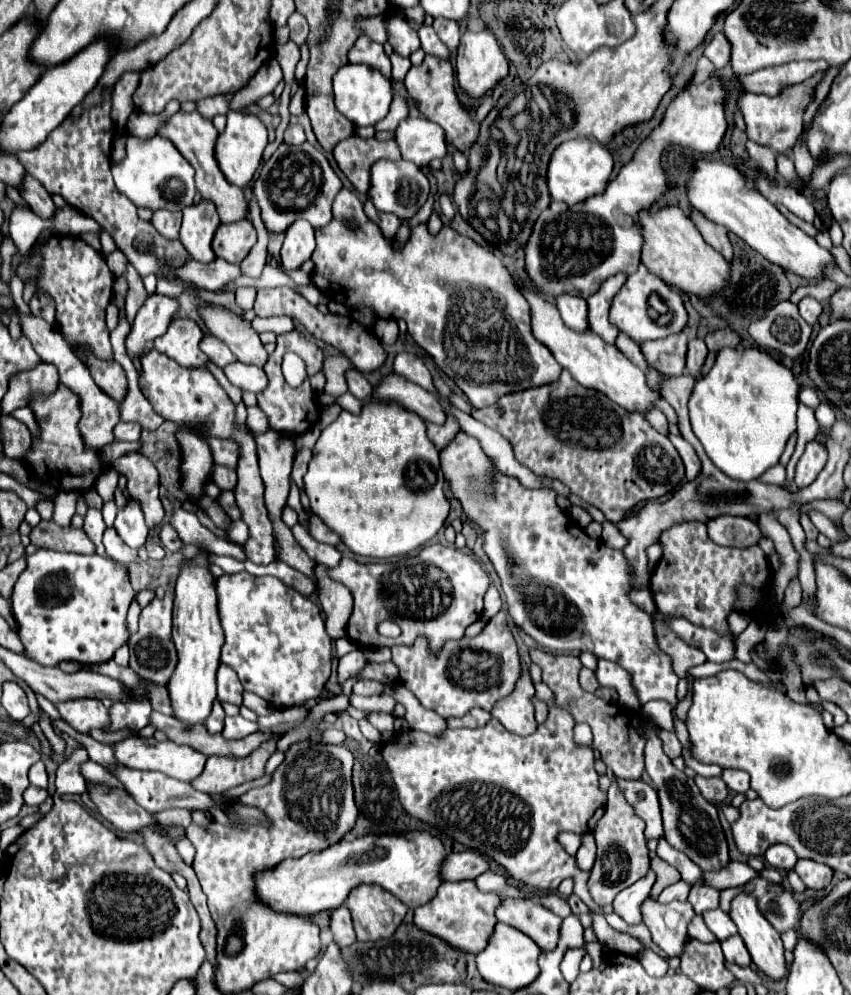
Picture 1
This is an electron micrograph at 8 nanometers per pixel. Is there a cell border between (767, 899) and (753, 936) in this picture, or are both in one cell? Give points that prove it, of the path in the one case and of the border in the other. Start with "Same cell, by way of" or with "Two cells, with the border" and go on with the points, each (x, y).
Two cells, with the border (743, 894), (751, 895), (751, 898), (757, 901), (760, 913), (781, 934)

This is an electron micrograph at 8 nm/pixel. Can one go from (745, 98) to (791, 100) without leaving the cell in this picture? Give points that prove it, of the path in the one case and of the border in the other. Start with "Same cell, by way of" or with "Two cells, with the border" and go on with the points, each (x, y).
Same cell, by way of (788, 101)

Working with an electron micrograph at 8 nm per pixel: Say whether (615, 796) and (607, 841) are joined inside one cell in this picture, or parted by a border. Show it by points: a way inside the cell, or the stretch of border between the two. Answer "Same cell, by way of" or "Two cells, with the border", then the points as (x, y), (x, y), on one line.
Same cell, by way of (610, 818)

